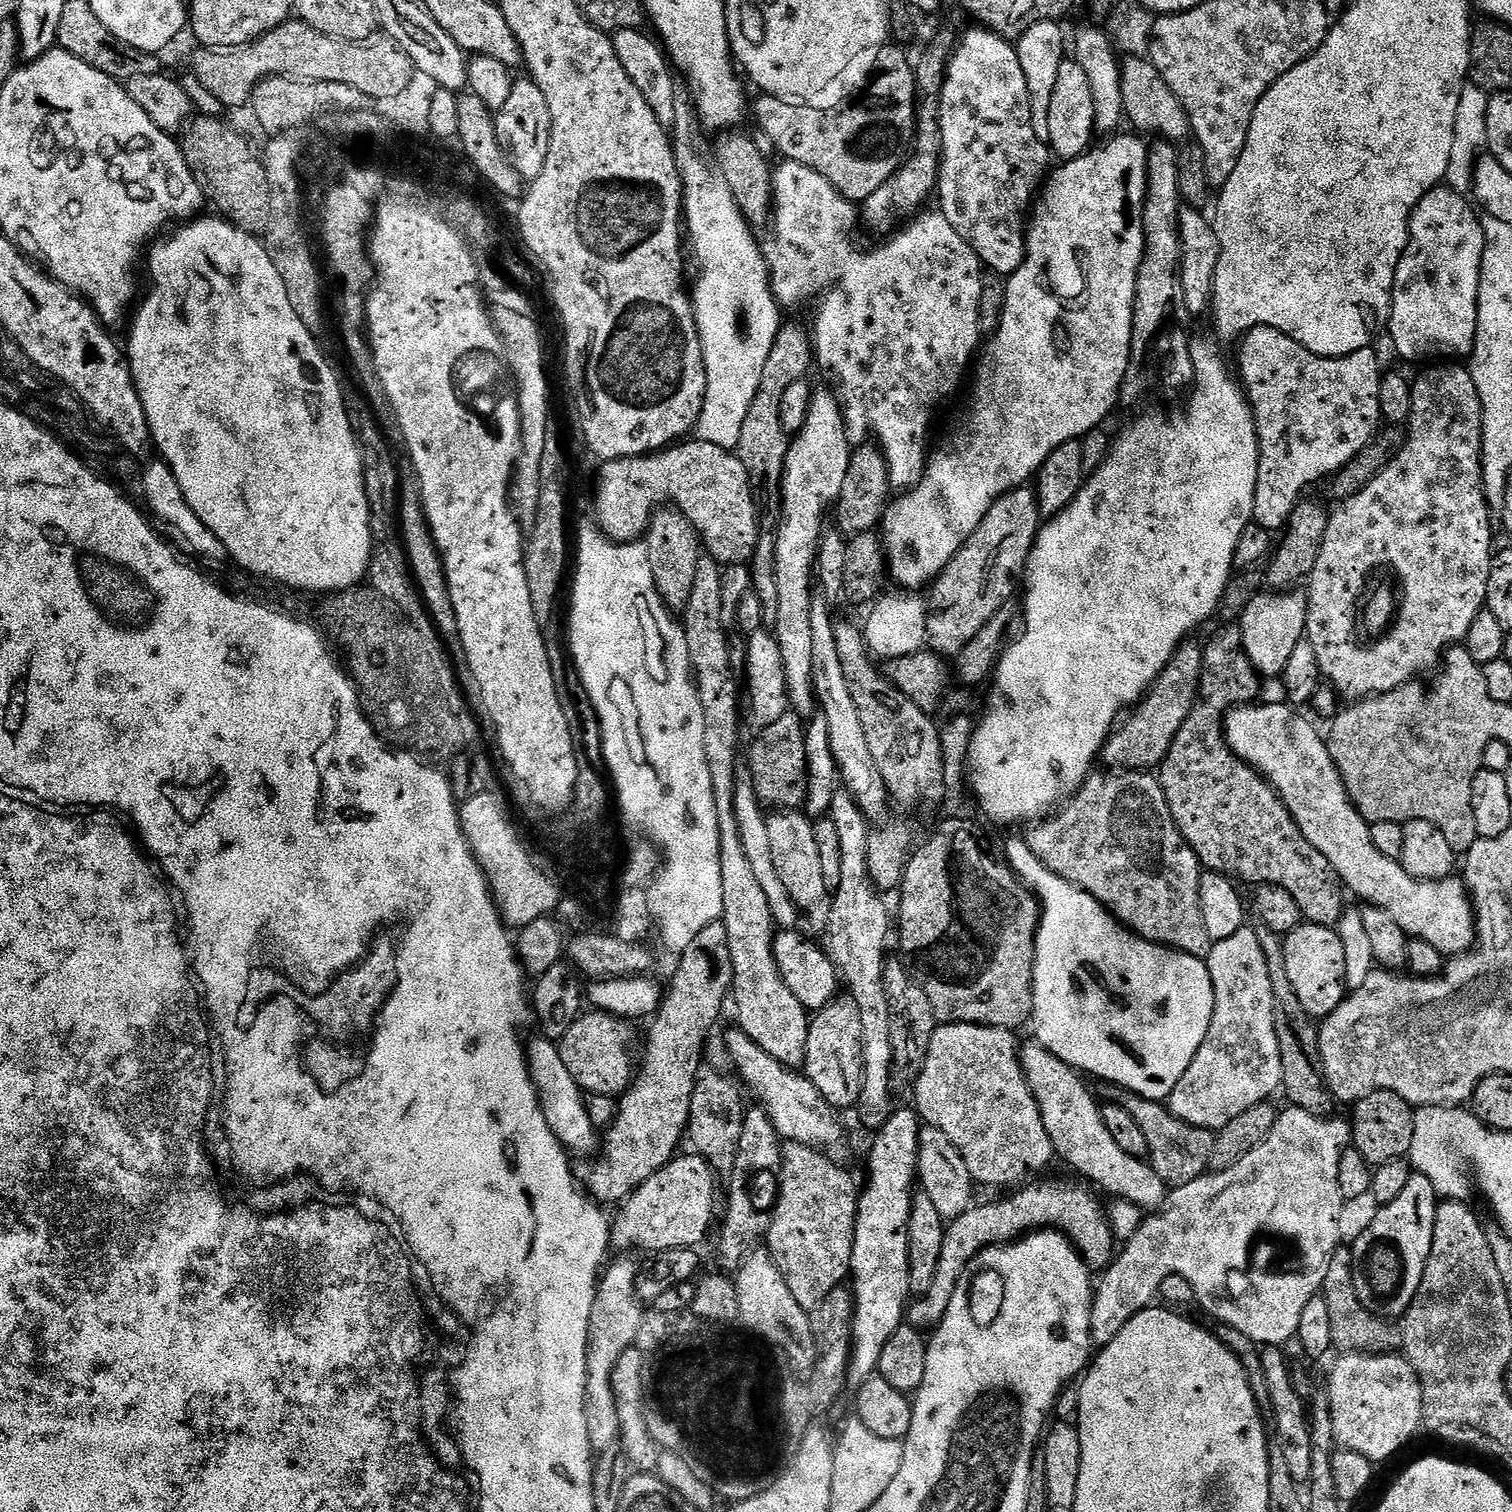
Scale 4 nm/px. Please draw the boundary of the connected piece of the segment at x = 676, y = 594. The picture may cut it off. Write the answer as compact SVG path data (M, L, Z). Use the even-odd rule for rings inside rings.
M657 508L648 524L646 554L650 558L650 574L654 574L654 586L662 602L673 614L683 613L690 602L690 590L694 588L694 573L702 555L702 545L696 527L677 508Z

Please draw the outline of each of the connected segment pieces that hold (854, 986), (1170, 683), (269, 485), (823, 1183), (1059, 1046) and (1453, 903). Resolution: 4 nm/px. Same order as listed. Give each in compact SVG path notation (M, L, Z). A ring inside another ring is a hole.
M837 791L834 802L832 803L832 810L830 819L834 822L834 826L838 826L838 839L842 845L842 882L838 882L838 886L834 889L834 895L831 897L832 909L828 915L828 922L824 940L822 939L822 947L827 952L828 957L836 963L836 970L840 973L840 979L846 985L847 995L854 998L854 1002L858 1002L858 1014L862 1014L862 1042L864 1043L864 1081L862 1082L862 1094L860 1095L860 1103L858 1105L858 1113L860 1112L860 1120L865 1124L869 1130L880 1128L888 1119L891 1118L894 1111L894 1095L891 1088L891 1066L894 1058L893 1047L890 1044L890 1003L887 1001L886 986L884 985L884 966L886 963L886 955L884 951L888 948L888 908L884 905L885 897L876 891L870 878L870 870L866 866L866 848L868 846L868 838L870 835L870 821L864 817L862 810L856 805L856 800L853 796L849 796L847 791Z
M1185 642L1176 649L1168 667L1144 693L1144 699L1123 717L1122 723L1108 737L1102 749L1102 760L1112 770L1156 770L1166 758L1182 722L1190 718L1190 710L1200 693L1203 647Z
M207 216L181 223L173 236L165 240L157 239L146 252L148 297L141 302L140 312L131 313L132 329L128 332L126 359L138 398L142 398L142 410L146 410L151 443L161 452L157 453L164 463L174 470L174 478L178 478L178 486L182 486L182 494L186 494L190 510L194 510L194 514L198 514L198 518L202 518L202 522L206 522L206 526L218 534L229 557L233 561L236 559L246 571L265 576L265 581L283 584L285 589L307 593L341 592L355 588L368 575L374 545L374 515L364 488L363 454L347 417L346 397L340 389L340 380L328 365L327 358L320 353L316 345L317 337L304 325L302 318L294 314L282 274L278 274L274 262L270 262L270 254L263 243L253 233L243 232L223 218Z
M796 1142L783 1145L778 1169L780 1194L766 1237L790 1294L806 1310L817 1308L830 1290L849 1279L852 1270L858 1184L856 1188L851 1174L826 1155L821 1149Z
M1020 838L1020 840L1009 842L1006 863L1023 880L1025 886L1036 893L1036 898L1042 905L1040 929L1036 931L1036 965L1032 979L1034 1006L1032 1007L1030 1028L1036 1031L1035 1043L1050 1050L1058 1058L1062 1058L1062 1062L1066 1062L1081 1074L1087 1074L1089 1077L1091 1077L1090 1075L1097 1076L1104 1084L1115 1084L1116 1087L1123 1088L1126 1092L1138 1094L1147 1100L1167 1101L1174 1086L1178 1086L1182 1074L1186 1074L1190 1062L1194 1062L1194 1054L1198 1054L1198 1046L1202 1046L1202 1038L1206 1038L1206 1030L1210 1030L1210 1022L1214 1014L1214 986L1210 982L1207 963L1199 956L1178 952L1175 948L1166 948L1162 944L1144 940L1141 936L1131 932L1090 894L1086 894L1081 888L1075 888L1073 884L1058 878L1058 874L1051 872L1036 857L1034 850L1030 850L1027 839Z
M1261 702L1253 703L1251 706L1241 706L1233 708L1228 713L1224 722L1224 738L1228 745L1232 747L1232 753L1239 760L1245 760L1250 767L1256 769L1265 780L1271 784L1274 791L1280 795L1280 801L1286 806L1286 810L1290 810L1290 814L1294 818L1294 822L1298 822L1298 830L1302 830L1302 834L1306 834L1306 842L1310 842L1310 846L1314 846L1314 850L1318 850L1318 854L1322 854L1326 858L1326 862L1330 862L1330 866L1334 866L1334 870L1338 874L1338 878L1344 883L1345 889L1349 893L1352 892L1358 899L1364 900L1365 905L1373 908L1381 908L1386 910L1386 914L1390 914L1390 918L1394 918L1394 922L1398 922L1398 926L1402 926L1402 930L1407 936L1414 940L1422 942L1430 942L1430 946L1434 946L1434 950L1438 950L1441 956L1451 958L1458 956L1462 952L1467 952L1477 943L1478 940L1478 916L1474 911L1474 900L1470 895L1463 879L1457 878L1455 875L1448 875L1445 880L1415 880L1410 874L1406 874L1406 870L1401 866L1399 860L1394 858L1386 858L1386 854L1380 853L1378 846L1374 846L1374 842L1370 838L1370 825L1368 821L1362 818L1362 814L1358 814L1358 810L1352 805L1350 794L1346 790L1346 786L1342 782L1342 774L1338 774L1338 766L1334 766L1334 758L1330 758L1330 750L1328 749L1328 741L1319 732L1310 721L1304 716L1299 716L1295 707L1289 706L1287 703L1281 704L1260 704Z

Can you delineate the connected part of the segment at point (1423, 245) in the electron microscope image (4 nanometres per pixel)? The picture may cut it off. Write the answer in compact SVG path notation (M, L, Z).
M1441 186L1428 191L1422 202L1412 209L1408 245L1394 274L1392 314L1386 329L1387 335L1392 335L1397 354L1404 360L1428 360L1431 356L1468 358L1472 355L1478 326L1478 286L1484 253L1484 231L1480 225L1481 217L1476 216L1477 209L1464 200L1467 199L1453 188Z

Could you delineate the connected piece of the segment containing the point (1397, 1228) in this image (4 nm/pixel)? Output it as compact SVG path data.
M1413 1174L1410 1182L1406 1182L1406 1190L1394 1202L1383 1205L1380 1213L1361 1230L1360 1237L1351 1241L1354 1290L1358 1290L1358 1302L1375 1316L1395 1321L1414 1302L1434 1242L1437 1203L1430 1178Z

